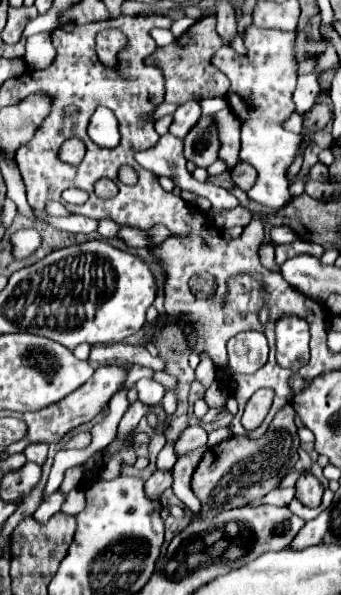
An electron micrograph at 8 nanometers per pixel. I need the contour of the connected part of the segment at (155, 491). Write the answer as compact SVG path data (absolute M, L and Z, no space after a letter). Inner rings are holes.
M154 472L146 482L144 482L144 492L152 502L160 502L160 496L166 488L172 486L172 472Z

